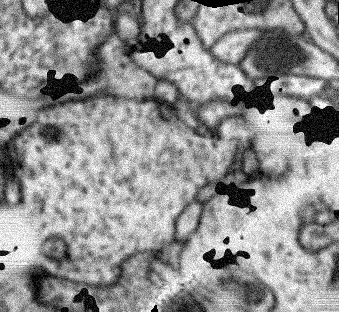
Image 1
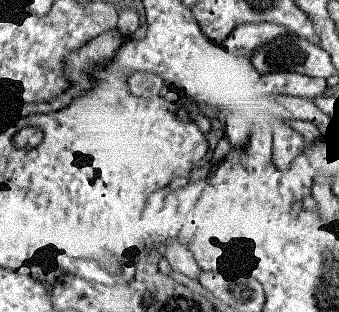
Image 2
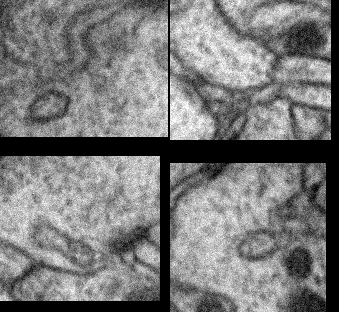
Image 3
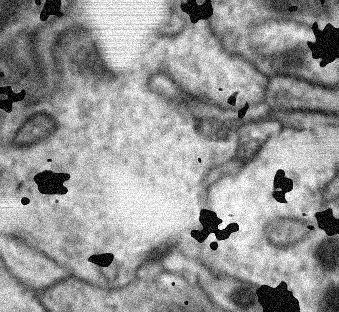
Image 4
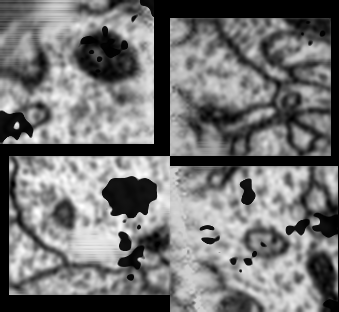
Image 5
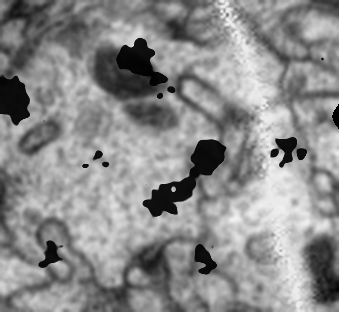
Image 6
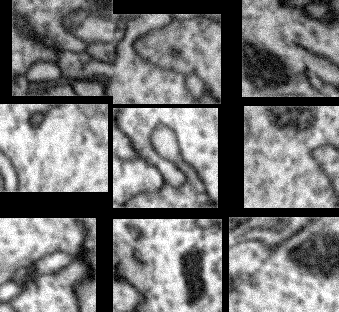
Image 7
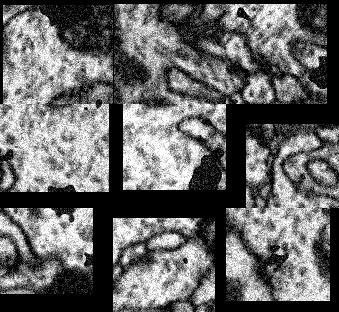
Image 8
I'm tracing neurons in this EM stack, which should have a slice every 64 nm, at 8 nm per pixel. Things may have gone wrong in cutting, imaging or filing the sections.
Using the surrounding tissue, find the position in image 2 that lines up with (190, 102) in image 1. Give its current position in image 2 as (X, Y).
(196, 99)

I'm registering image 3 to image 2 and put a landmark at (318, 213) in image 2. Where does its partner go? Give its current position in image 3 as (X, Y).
(297, 220)

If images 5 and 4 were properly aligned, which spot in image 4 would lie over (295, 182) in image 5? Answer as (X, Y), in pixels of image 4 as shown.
(319, 171)

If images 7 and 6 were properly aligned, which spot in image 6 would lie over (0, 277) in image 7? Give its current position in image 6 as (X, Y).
(129, 259)

